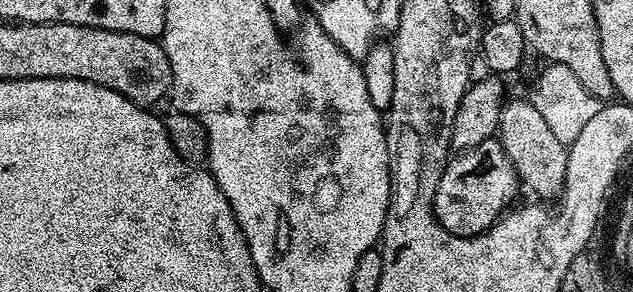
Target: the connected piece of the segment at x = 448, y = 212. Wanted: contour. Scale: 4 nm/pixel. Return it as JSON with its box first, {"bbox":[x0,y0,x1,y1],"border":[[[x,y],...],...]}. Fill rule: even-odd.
{"bbox":[434,137,520,238],"border":[[[497,137],[489,138],[476,144],[476,148],[457,151],[447,161],[440,176],[440,184],[436,188],[434,215],[439,224],[448,232],[461,238],[471,238],[490,229],[507,210],[515,205],[516,199],[514,197],[517,196],[518,189],[520,189],[518,173],[512,168],[512,160],[508,160],[508,156],[501,144],[498,143]]]}

